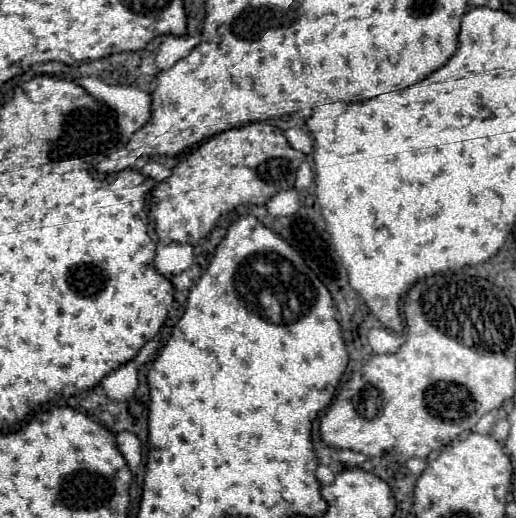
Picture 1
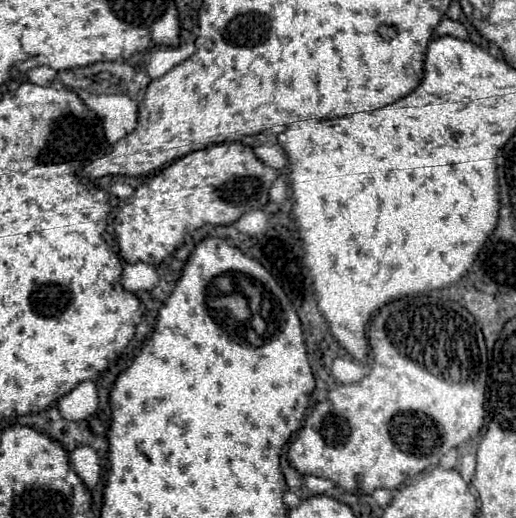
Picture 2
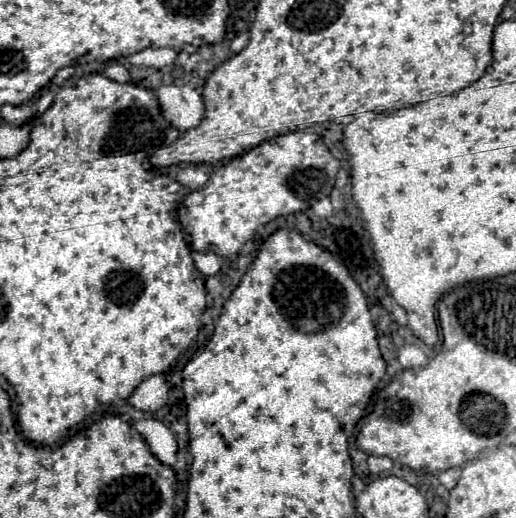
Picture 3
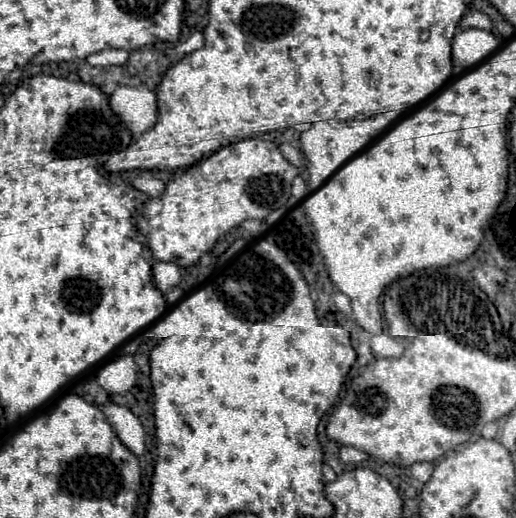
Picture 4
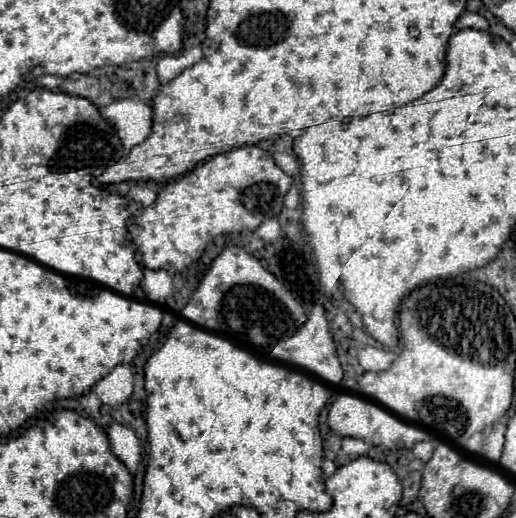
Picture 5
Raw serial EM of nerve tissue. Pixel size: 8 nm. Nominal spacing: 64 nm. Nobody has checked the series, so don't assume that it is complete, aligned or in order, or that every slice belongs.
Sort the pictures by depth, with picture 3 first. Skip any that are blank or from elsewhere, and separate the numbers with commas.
3, 4, 5, 2, 1

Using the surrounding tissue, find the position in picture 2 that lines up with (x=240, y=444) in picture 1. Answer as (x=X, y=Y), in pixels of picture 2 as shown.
(x=207, y=468)

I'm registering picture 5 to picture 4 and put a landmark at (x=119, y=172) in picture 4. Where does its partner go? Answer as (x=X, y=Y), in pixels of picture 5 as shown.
(x=115, y=183)

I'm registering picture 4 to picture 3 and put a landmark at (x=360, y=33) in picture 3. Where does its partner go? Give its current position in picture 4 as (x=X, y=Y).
(x=321, y=41)

